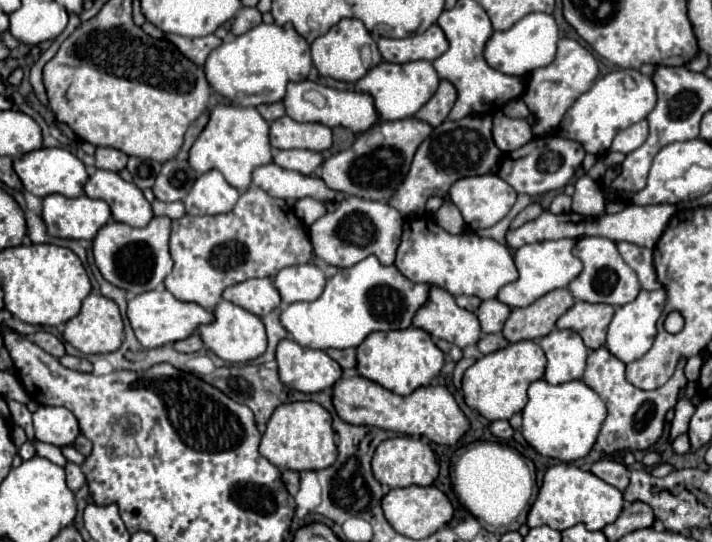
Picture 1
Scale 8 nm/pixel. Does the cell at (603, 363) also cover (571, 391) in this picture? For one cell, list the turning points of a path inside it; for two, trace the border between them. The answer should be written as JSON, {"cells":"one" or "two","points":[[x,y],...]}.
{"cells":"two","points":[[582,379],[584,384],[594,390],[606,403],[607,416],[598,434],[596,448]]}

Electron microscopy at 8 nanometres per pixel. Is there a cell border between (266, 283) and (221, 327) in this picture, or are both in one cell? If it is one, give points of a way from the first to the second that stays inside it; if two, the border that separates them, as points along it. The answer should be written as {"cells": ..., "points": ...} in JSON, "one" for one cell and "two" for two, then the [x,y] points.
{"cells":"two","points":[[223,299],[233,302],[236,306],[241,306],[244,310],[248,310],[248,312],[252,312],[252,314],[262,319]]}

